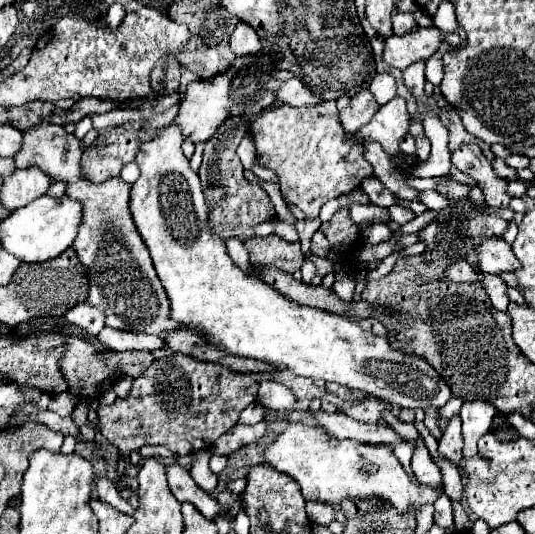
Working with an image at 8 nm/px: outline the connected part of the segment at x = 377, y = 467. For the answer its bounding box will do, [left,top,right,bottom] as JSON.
[262,423,438,511]

